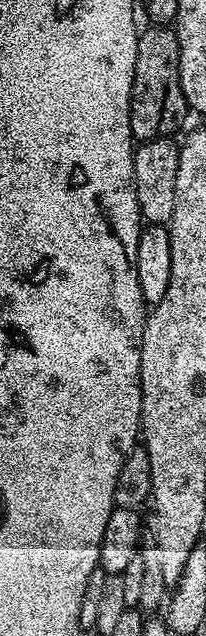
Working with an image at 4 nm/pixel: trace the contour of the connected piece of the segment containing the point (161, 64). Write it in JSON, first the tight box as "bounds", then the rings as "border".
{"bounds":[130,25,190,141],"border":[[[148,25],[148,28],[141,30],[136,36],[136,60],[134,61],[134,81],[132,82],[132,104],[130,105],[130,129],[133,140],[143,141],[146,139],[167,139],[175,136],[175,131],[184,123],[184,118],[189,118],[190,112],[186,105],[186,97],[182,97],[182,85],[178,81],[178,37],[175,30],[168,25]]]}

